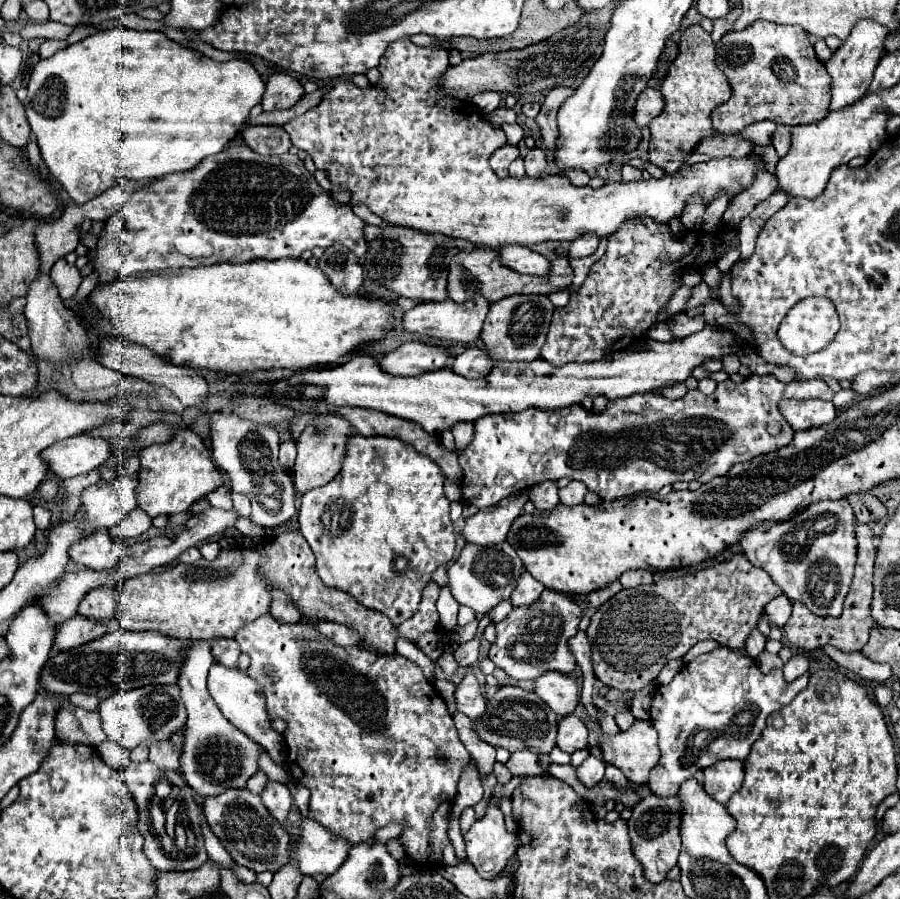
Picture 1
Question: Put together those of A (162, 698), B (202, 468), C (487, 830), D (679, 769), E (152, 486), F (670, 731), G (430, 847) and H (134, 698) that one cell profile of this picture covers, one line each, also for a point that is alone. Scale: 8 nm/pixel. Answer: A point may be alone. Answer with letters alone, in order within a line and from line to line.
A H
B E
C
D F
G

